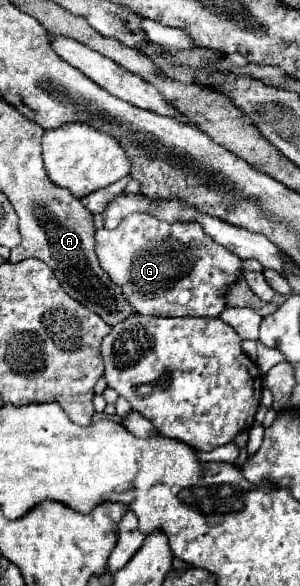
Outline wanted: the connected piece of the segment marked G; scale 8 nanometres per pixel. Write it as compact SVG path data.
M132 213L116 229L96 231L96 255L102 269L120 283L128 301L140 315L168 315L168 317L216 317L224 305L224 293L228 285L236 281L240 271L240 257L226 247L214 243L196 223L164 223L148 217L146 213Z

